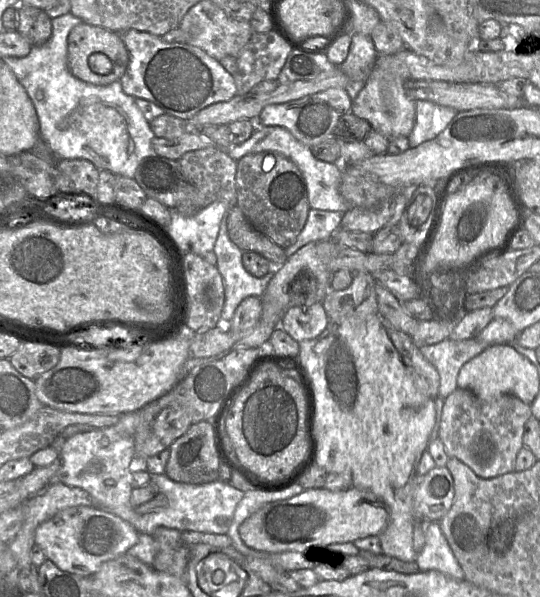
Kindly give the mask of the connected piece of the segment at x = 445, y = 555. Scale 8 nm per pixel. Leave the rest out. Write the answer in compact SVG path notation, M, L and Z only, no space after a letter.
M431 522L426 531L425 545L415 561L420 572L437 570L462 581L464 572L454 556L439 522Z

